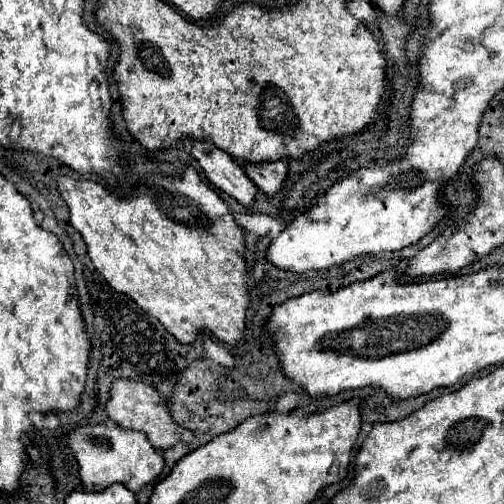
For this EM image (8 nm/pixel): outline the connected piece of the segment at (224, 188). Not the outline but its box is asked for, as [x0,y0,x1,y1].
[191,142,257,206]

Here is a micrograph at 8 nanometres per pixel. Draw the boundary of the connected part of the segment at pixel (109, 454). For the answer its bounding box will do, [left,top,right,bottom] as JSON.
[61,426,165,492]

